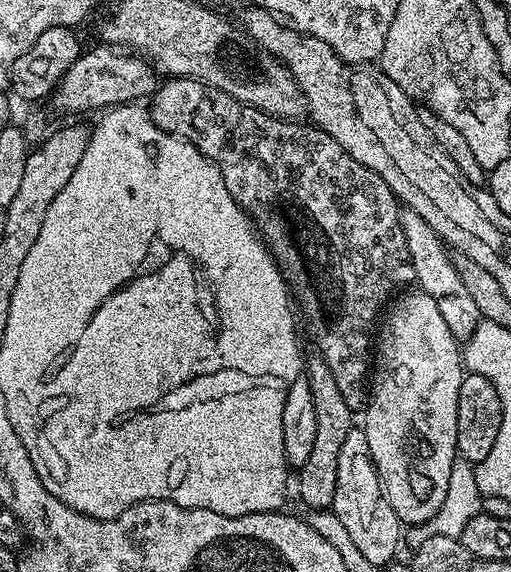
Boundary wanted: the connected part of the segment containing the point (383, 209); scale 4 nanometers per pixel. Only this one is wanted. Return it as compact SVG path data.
M193 77L167 78L152 94L150 112L152 122L163 133L171 133L190 142L198 151L202 151L202 155L206 155L206 159L210 159L216 164L226 183L226 191L230 191L234 203L238 203L238 207L242 207L244 212L251 217L259 240L261 237L268 244L267 252L276 260L281 275L288 282L289 290L294 294L294 301L298 306L303 328L304 325L308 328L308 333L312 336L313 343L316 344L315 352L324 360L326 367L330 367L338 391L342 391L342 399L346 399L346 403L353 411L359 410L366 401L366 386L370 381L370 354L374 349L374 330L377 328L378 318L385 306L389 304L393 294L411 286L416 280L414 263L410 263L410 251L406 247L406 235L402 235L402 223L400 222L402 206L390 191L390 187L386 187L386 183L378 175L374 175L374 171L362 167L362 163L358 163L345 149L338 147L338 143L325 129L312 123L300 125L304 123L296 119L271 117L269 113L264 113L261 109L255 109L249 105L243 105L238 99L226 95L226 91L218 91L218 87L210 87Z

